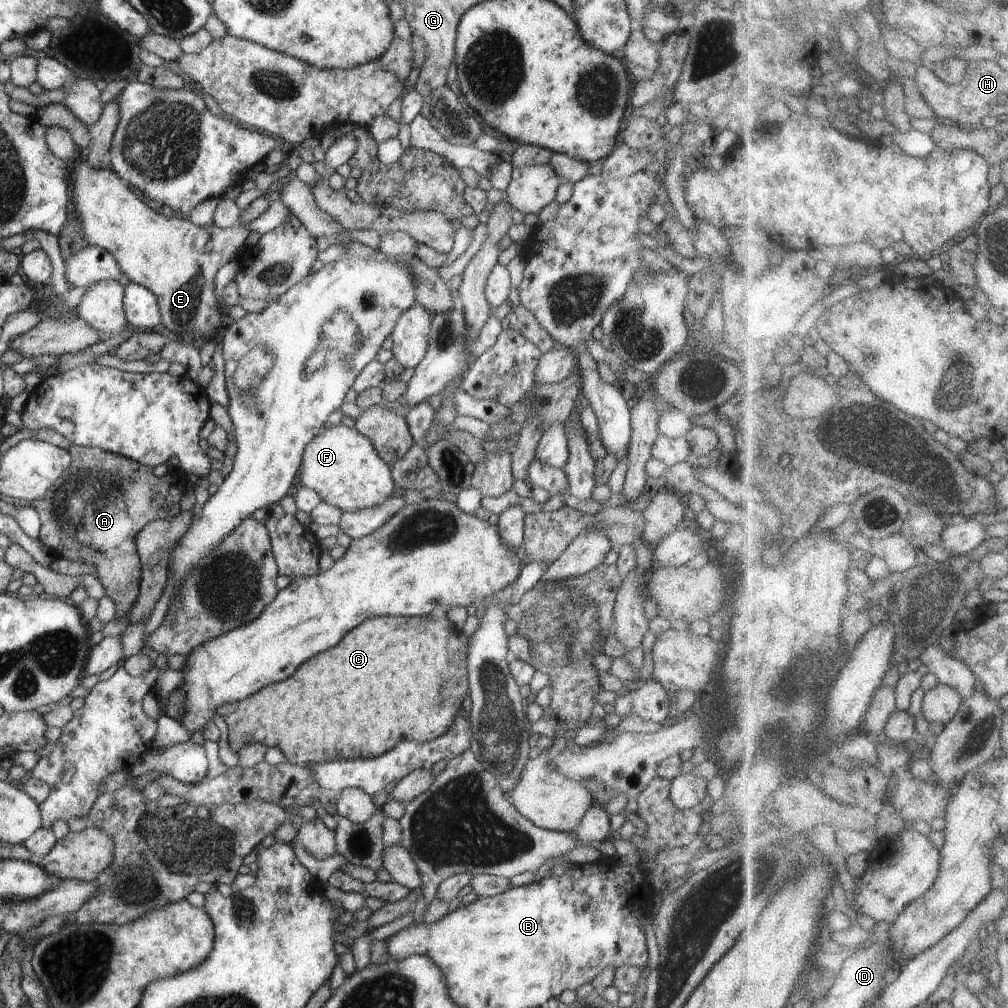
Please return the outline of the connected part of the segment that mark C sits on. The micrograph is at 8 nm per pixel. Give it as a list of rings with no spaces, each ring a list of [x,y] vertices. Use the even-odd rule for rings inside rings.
[[[435,607],[426,616],[378,616],[370,618],[370,620],[366,619],[366,622],[362,622],[352,632],[348,632],[344,636],[344,640],[340,640],[340,644],[336,644],[334,648],[330,648],[326,652],[320,652],[314,658],[306,660],[306,664],[302,664],[288,680],[269,684],[256,694],[252,694],[252,696],[238,702],[222,704],[216,710],[216,713],[224,718],[228,726],[229,748],[233,752],[238,752],[246,744],[260,743],[267,747],[274,746],[284,754],[288,763],[311,766],[330,762],[331,760],[372,759],[386,754],[388,750],[392,750],[400,742],[430,742],[430,740],[446,734],[446,732],[450,731],[450,726],[454,726],[456,716],[458,716],[458,712],[462,708],[462,702],[468,696],[468,666],[465,666],[465,663],[468,656],[468,642],[470,642],[470,637],[459,631],[454,622],[450,621],[446,615],[448,610],[449,607]]]

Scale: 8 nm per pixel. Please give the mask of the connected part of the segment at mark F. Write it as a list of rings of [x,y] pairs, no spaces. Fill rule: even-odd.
[[[342,424],[323,428],[306,446],[298,470],[299,485],[320,494],[321,502],[340,508],[343,512],[356,512],[384,504],[396,490],[391,466],[376,454],[372,441],[354,427]]]

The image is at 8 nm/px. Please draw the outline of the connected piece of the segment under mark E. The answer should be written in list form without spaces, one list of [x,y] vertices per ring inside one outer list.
[[[83,156],[69,166],[70,200],[73,211],[80,218],[80,228],[84,232],[84,240],[88,245],[102,248],[110,252],[118,262],[120,270],[128,276],[132,283],[145,286],[156,295],[161,310],[161,323],[174,332],[179,340],[192,343],[203,342],[214,338],[228,322],[223,313],[220,299],[214,292],[214,276],[216,272],[244,254],[244,242],[250,230],[242,224],[230,228],[220,228],[214,223],[208,226],[194,226],[188,219],[176,215],[167,218],[149,208],[144,200],[140,200],[130,186],[126,184],[108,165],[94,168]]]

